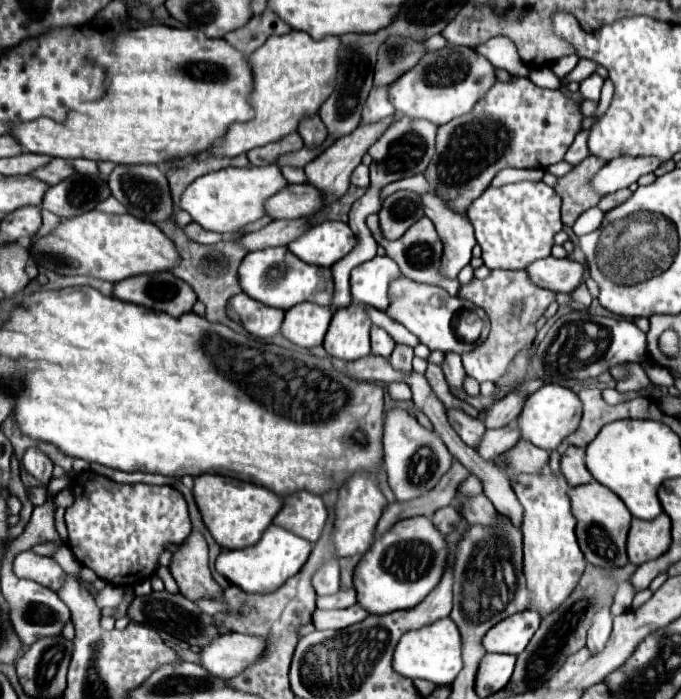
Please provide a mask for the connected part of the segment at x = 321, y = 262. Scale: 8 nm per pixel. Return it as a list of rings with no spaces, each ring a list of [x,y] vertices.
[[[322,222],[312,226],[294,242],[290,242],[288,248],[304,262],[328,268],[340,258],[344,258],[354,244],[356,244],[356,236],[350,234],[348,224]]]

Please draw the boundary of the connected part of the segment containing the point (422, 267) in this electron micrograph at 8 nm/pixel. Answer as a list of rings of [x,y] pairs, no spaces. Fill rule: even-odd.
[[[370,214],[366,218],[366,224],[376,242],[386,248],[386,254],[400,266],[400,270],[402,270],[402,274],[404,274],[406,278],[410,278],[410,280],[414,280],[414,282],[424,282],[424,284],[442,286],[442,288],[448,290],[452,296],[458,294],[458,286],[460,286],[458,282],[448,282],[448,280],[440,282],[438,266],[440,266],[440,256],[442,256],[442,242],[440,242],[440,238],[438,238],[438,234],[436,234],[436,228],[432,226],[432,222],[430,222],[426,216],[422,216],[402,238],[398,238],[398,240],[395,241],[389,241],[384,237],[379,237],[380,226],[378,214]]]

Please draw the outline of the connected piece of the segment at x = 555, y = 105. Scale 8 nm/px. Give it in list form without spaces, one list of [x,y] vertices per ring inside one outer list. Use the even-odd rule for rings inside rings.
[[[512,76],[510,82],[496,80],[492,88],[476,102],[472,112],[444,124],[438,128],[436,136],[436,154],[432,156],[424,176],[434,188],[434,194],[442,198],[450,210],[464,214],[468,206],[490,186],[492,178],[502,168],[548,168],[564,158],[568,146],[574,142],[574,136],[580,132],[580,110],[578,104],[564,96],[562,90],[540,88],[528,78]]]

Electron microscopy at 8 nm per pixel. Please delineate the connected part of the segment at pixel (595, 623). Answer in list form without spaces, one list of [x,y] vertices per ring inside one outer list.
[[[604,604],[602,608],[596,610],[596,614],[592,618],[592,626],[588,630],[588,644],[586,646],[590,650],[602,650],[610,632],[612,632],[612,614],[610,614],[610,606]]]

